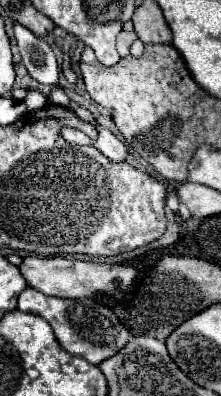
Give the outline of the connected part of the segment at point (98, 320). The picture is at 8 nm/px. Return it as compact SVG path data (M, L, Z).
M26 288L18 296L18 310L42 316L52 326L56 340L64 350L68 350L70 354L82 356L92 364L100 364L102 360L114 356L118 350L124 348L124 344L130 338L130 332L120 324L116 314L92 298L64 300L64 298L52 298L52 296L40 294L34 288Z

